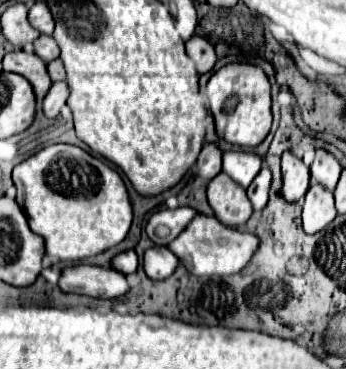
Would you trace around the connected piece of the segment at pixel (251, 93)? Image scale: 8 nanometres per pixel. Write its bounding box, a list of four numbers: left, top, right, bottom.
[207,63,271,147]

